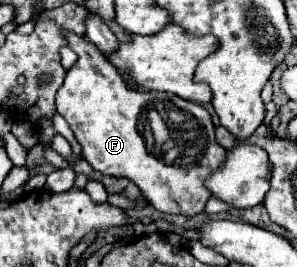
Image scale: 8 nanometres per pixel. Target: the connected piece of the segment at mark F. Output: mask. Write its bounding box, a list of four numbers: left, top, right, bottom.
[55,30,227,216]

